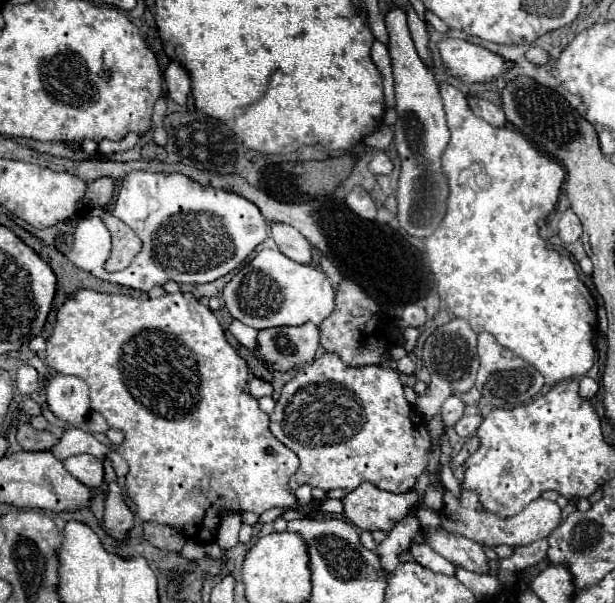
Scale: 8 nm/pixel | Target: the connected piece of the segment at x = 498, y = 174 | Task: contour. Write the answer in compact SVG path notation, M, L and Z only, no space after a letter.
M441 83L439 89L451 131L451 141L443 153L443 171L449 179L443 221L435 233L431 233L431 237L413 237L399 223L402 234L407 235L407 241L425 255L427 265L431 267L433 287L425 297L435 295L439 303L448 307L452 317L455 315L467 319L475 333L491 333L501 347L511 349L515 355L535 367L545 377L545 385L549 387L559 381L587 375L595 357L595 299L579 279L575 263L567 255L547 249L547 243L537 231L537 219L549 215L557 203L559 189L565 179L563 167L557 161L541 155L523 137L523 133L509 127L497 129L475 117L463 93L453 85Z

